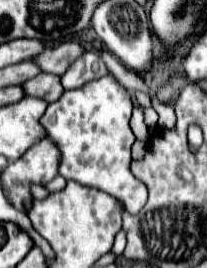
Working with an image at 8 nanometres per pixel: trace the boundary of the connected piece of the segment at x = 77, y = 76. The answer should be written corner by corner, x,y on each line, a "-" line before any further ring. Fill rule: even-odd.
86,51
82,57
78,57
72,67
68,67
66,75
62,75
62,85
66,89
76,89
86,85
92,79
100,79
108,75
108,69
104,67
104,61
98,57
96,51

